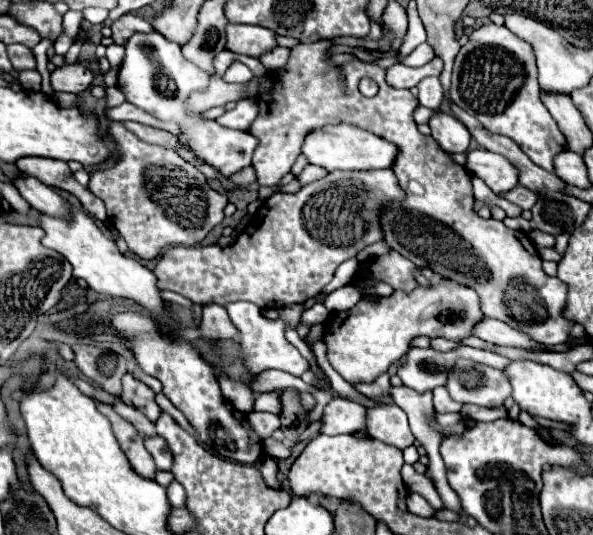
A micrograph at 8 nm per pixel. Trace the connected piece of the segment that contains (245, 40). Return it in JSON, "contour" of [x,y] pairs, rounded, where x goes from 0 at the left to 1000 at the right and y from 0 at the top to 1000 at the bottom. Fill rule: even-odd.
{"contour":[[[383,45],[379,56],[383,82],[379,90],[400,101],[417,101],[427,108],[437,108],[440,101],[464,90],[464,60],[444,52],[444,49],[423,49],[423,45]]]}

